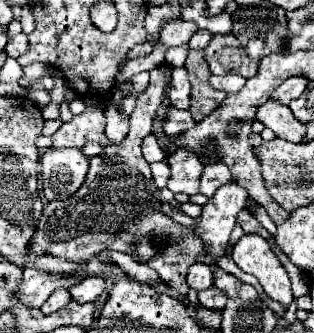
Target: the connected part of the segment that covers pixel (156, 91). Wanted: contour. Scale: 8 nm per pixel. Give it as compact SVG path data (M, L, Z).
M160 66L150 70L150 86L138 98L136 108L130 114L130 132L122 144L104 146L104 158L90 158L90 170L82 188L66 198L64 202L50 202L36 226L36 232L30 240L30 252L34 256L50 254L68 262L90 260L102 250L120 250L134 256L134 240L138 236L156 236L172 238L174 242L156 242L160 254L148 262L150 268L158 270L164 284L170 284L176 292L187 295L186 282L188 266L204 254L202 240L188 228L178 226L172 218L158 212L158 188L152 180L150 166L140 152L140 142L152 132L152 122L156 112L162 108L166 88L170 80L170 68Z

